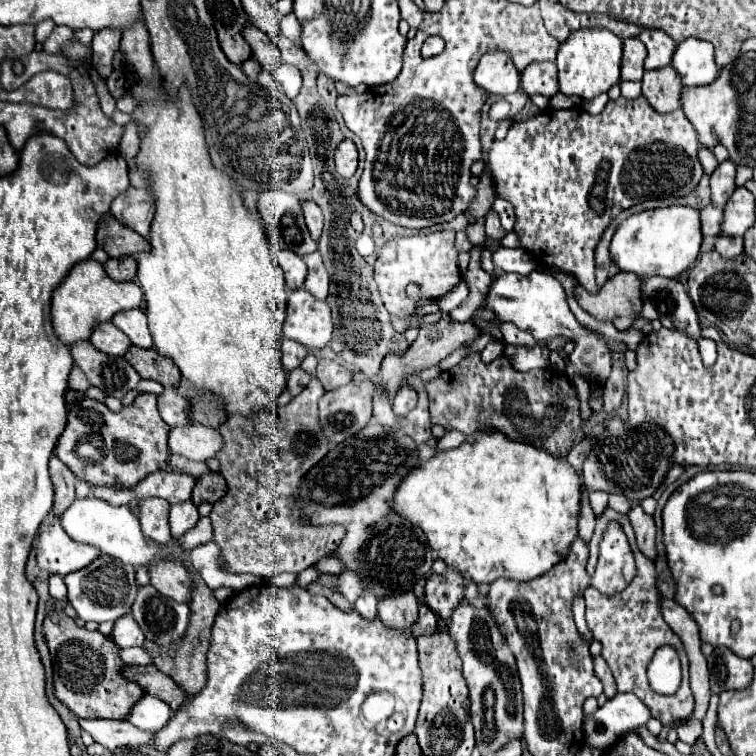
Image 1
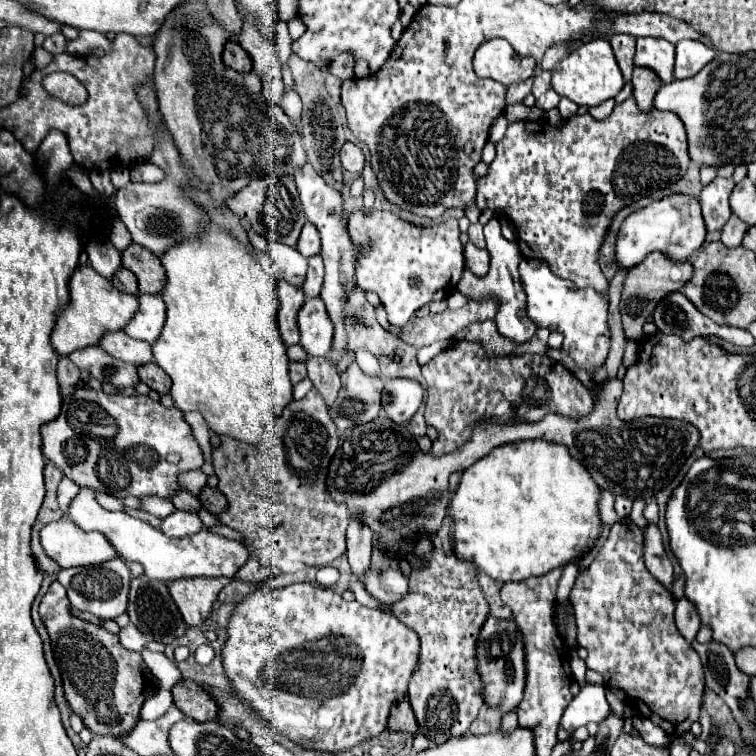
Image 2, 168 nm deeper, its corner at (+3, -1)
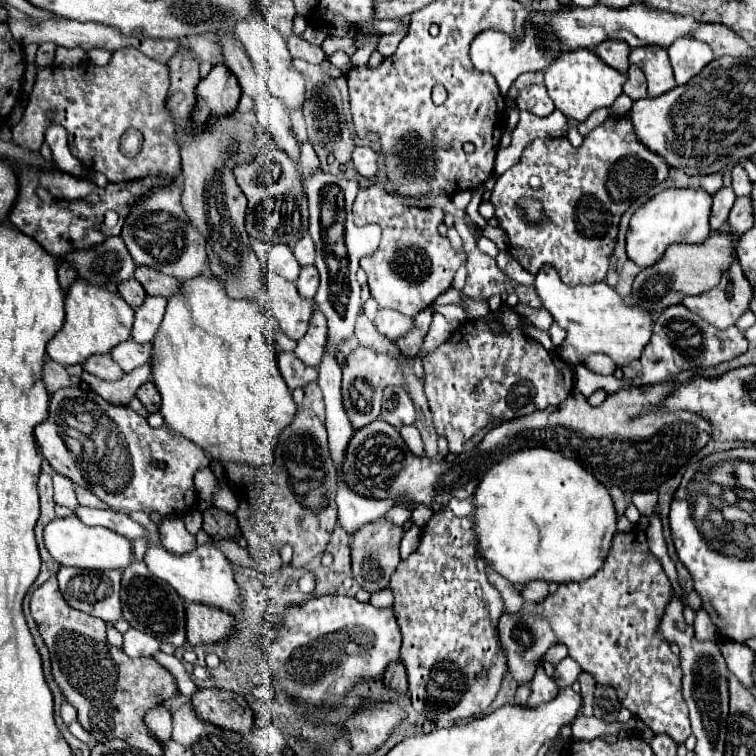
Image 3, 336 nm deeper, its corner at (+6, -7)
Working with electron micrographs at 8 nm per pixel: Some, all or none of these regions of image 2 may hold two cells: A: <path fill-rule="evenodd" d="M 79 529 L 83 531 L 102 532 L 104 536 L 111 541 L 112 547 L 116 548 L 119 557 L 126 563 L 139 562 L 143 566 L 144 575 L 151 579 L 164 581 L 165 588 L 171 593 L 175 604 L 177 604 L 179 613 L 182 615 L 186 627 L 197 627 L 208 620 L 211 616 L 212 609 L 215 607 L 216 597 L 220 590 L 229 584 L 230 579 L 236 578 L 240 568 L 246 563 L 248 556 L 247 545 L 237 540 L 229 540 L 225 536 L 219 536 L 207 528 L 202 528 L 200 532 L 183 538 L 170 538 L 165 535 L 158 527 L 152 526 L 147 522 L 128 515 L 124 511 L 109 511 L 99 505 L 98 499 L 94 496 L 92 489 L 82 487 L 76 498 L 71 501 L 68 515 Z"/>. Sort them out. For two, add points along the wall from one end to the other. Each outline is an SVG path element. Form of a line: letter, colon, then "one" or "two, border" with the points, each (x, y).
A: two, border (229, 579), (222, 576), (186, 577), (174, 579), (165, 584)

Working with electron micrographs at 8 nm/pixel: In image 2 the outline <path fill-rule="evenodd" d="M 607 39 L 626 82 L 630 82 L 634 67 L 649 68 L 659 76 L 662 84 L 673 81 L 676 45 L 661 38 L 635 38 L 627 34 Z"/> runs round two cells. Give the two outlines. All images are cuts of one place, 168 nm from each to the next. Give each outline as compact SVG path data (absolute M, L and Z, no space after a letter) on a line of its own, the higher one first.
M627 34L613 35L607 38L619 69L626 82L630 82L634 69L634 57L637 38Z
M640 37L637 38L634 57L634 67L647 67L656 76L659 76L662 84L669 84L674 79L674 62L676 60L676 45L661 38Z

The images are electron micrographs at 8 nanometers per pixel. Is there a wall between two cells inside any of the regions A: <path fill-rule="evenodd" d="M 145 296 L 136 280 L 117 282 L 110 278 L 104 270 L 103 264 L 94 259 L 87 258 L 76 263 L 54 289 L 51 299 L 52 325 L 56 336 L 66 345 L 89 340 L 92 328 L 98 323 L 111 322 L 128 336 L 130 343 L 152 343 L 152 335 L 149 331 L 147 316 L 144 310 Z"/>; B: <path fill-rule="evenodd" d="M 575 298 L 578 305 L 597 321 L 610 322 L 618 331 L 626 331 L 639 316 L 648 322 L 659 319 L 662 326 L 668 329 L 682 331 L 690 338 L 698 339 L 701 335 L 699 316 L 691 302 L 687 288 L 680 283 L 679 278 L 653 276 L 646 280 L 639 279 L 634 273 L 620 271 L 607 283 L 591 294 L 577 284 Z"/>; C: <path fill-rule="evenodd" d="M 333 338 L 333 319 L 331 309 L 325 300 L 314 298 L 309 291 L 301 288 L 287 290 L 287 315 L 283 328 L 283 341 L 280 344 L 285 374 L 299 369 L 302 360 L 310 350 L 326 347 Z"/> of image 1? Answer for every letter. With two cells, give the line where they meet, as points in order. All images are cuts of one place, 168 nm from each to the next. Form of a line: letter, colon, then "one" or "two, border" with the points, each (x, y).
A: two, border (143, 307), (121, 310), (111, 321)
B: two, border (643, 280), (639, 286), (641, 300), (639, 315)
C: two, border (283, 338), (288, 337), (297, 340), (309, 351)

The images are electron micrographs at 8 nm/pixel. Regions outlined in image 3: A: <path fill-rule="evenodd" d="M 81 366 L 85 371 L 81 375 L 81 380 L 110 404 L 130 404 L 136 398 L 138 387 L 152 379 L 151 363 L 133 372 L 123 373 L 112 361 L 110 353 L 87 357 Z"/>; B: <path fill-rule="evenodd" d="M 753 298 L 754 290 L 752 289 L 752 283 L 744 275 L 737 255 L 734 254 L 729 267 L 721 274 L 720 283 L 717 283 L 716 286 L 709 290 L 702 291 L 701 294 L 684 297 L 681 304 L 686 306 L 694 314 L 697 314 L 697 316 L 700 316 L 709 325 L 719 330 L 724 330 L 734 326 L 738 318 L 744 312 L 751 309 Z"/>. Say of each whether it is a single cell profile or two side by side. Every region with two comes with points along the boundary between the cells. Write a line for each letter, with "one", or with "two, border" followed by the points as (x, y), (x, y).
A: two, border (85, 371), (106, 380), (116, 379), (123, 373)
B: one

